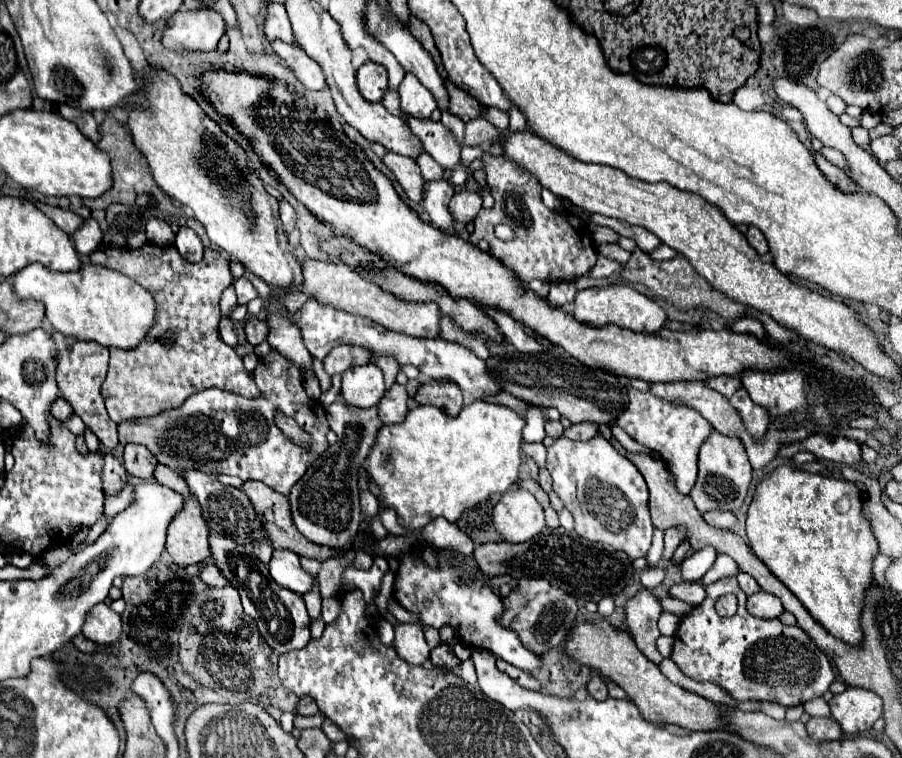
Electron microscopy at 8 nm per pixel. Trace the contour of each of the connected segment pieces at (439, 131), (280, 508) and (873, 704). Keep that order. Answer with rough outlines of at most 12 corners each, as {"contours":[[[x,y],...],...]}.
{"contours":[[[409,116],[409,126],[425,150],[443,166],[455,168],[461,144],[441,122]],[[245,482],[273,548],[315,560],[337,556],[311,544],[291,520],[289,500],[263,482]],[[851,688],[831,698],[845,734],[871,730],[883,714],[875,692]]]}

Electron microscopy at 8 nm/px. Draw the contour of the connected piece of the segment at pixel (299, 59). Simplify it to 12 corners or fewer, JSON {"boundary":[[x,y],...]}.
{"boundary":[[271,42],[275,54],[307,90],[323,90],[325,76],[303,48]]}

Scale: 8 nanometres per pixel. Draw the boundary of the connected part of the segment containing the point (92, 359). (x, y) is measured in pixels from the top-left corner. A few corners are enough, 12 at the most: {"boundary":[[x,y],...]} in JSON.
{"boundary":[[51,334],[61,396],[113,450],[117,424],[101,384],[109,350]]}

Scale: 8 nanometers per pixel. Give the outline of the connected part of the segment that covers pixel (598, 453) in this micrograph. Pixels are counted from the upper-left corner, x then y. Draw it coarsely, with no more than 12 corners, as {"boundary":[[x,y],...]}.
{"boundary":[[557,438],[545,466],[575,532],[631,558],[647,484],[609,440]]}

